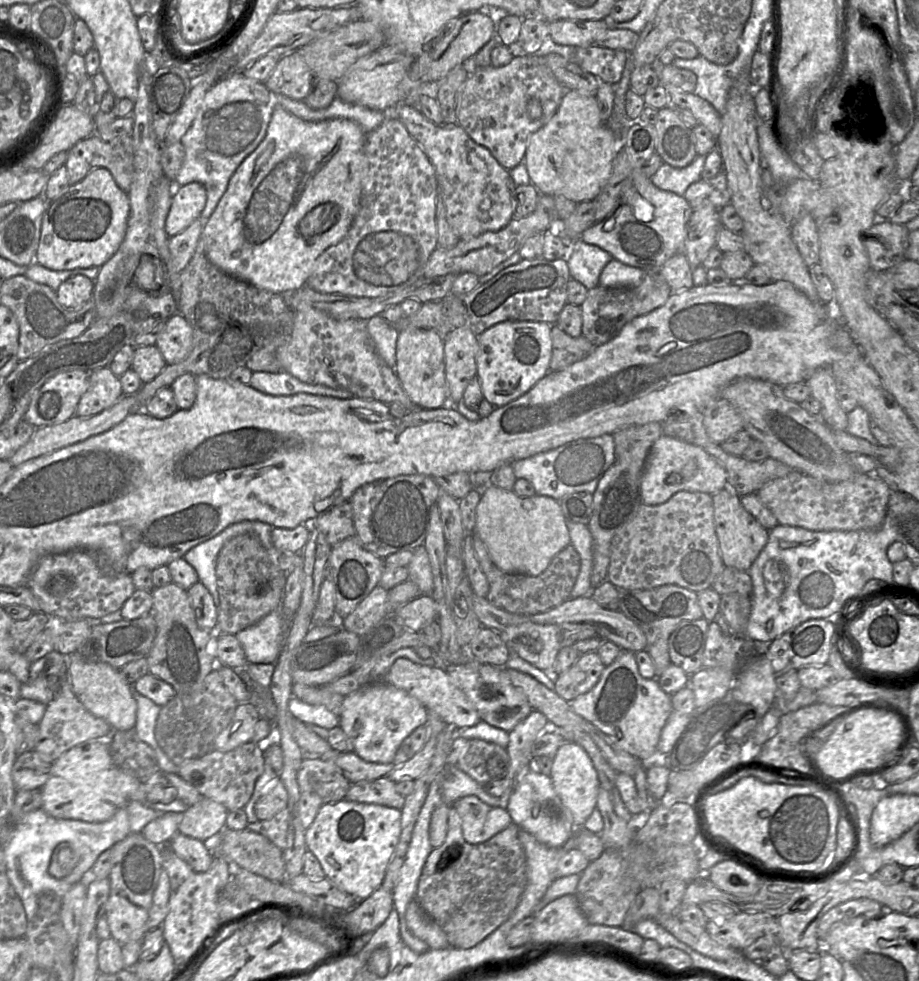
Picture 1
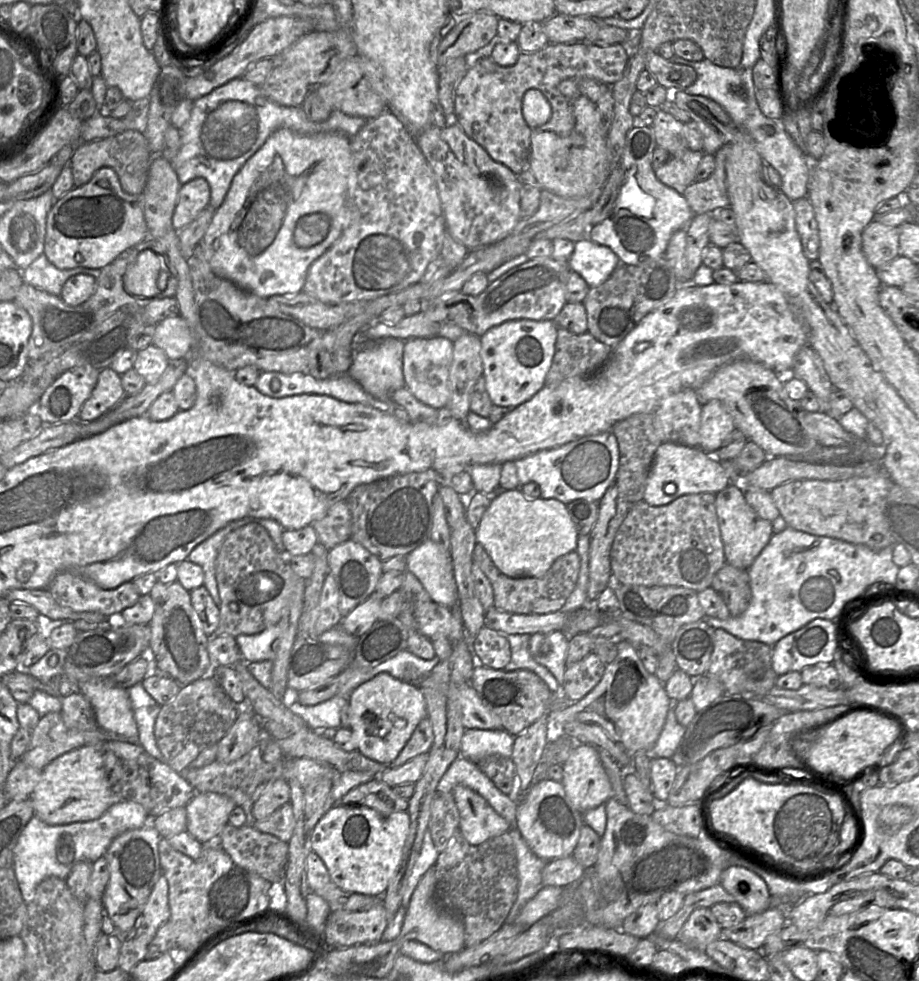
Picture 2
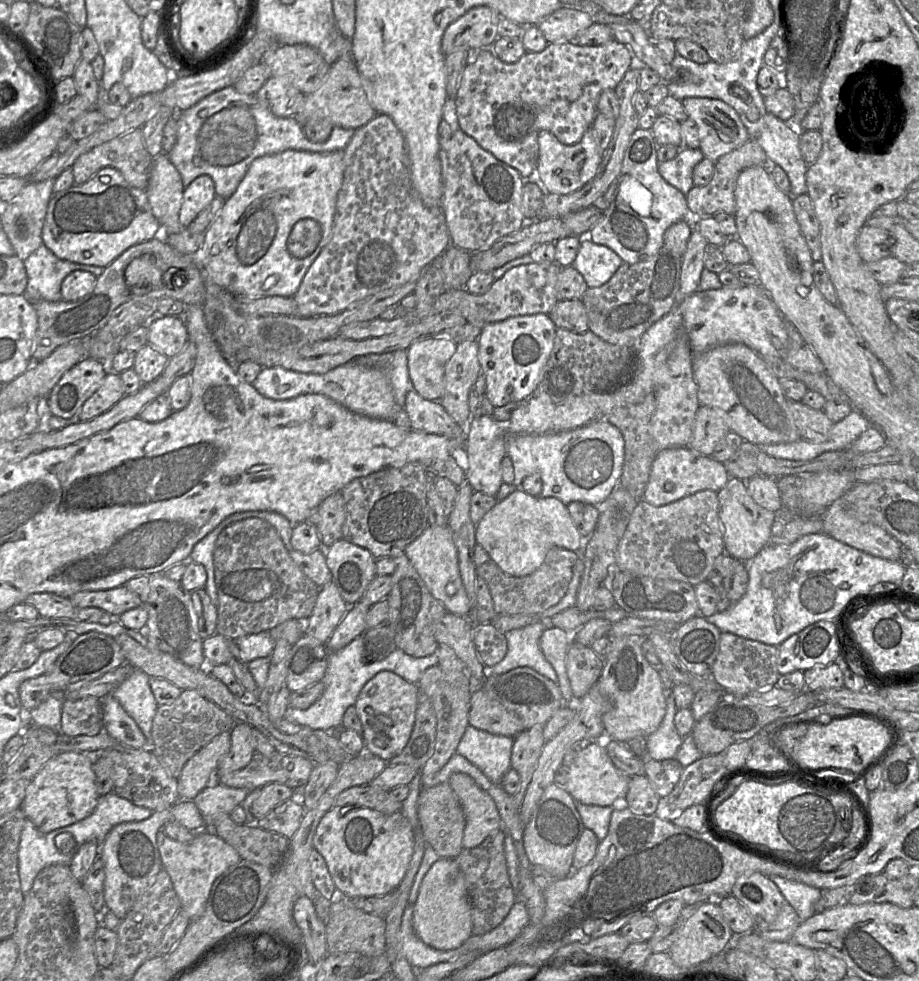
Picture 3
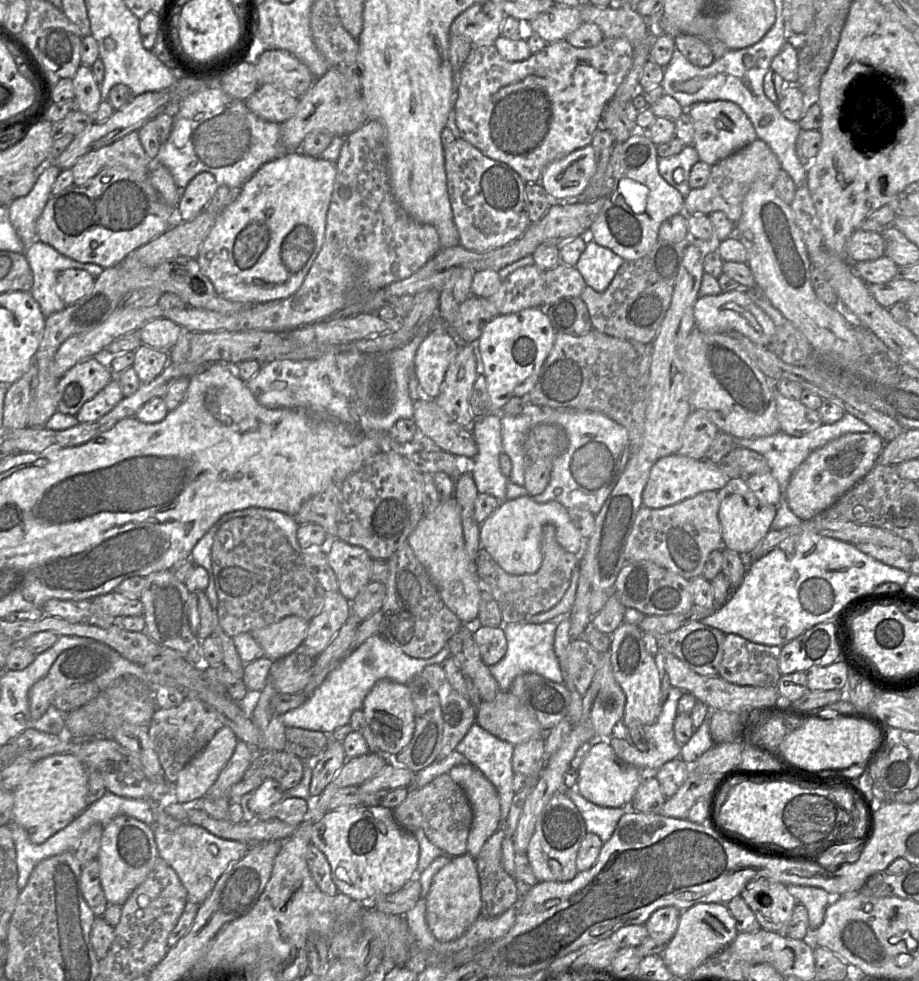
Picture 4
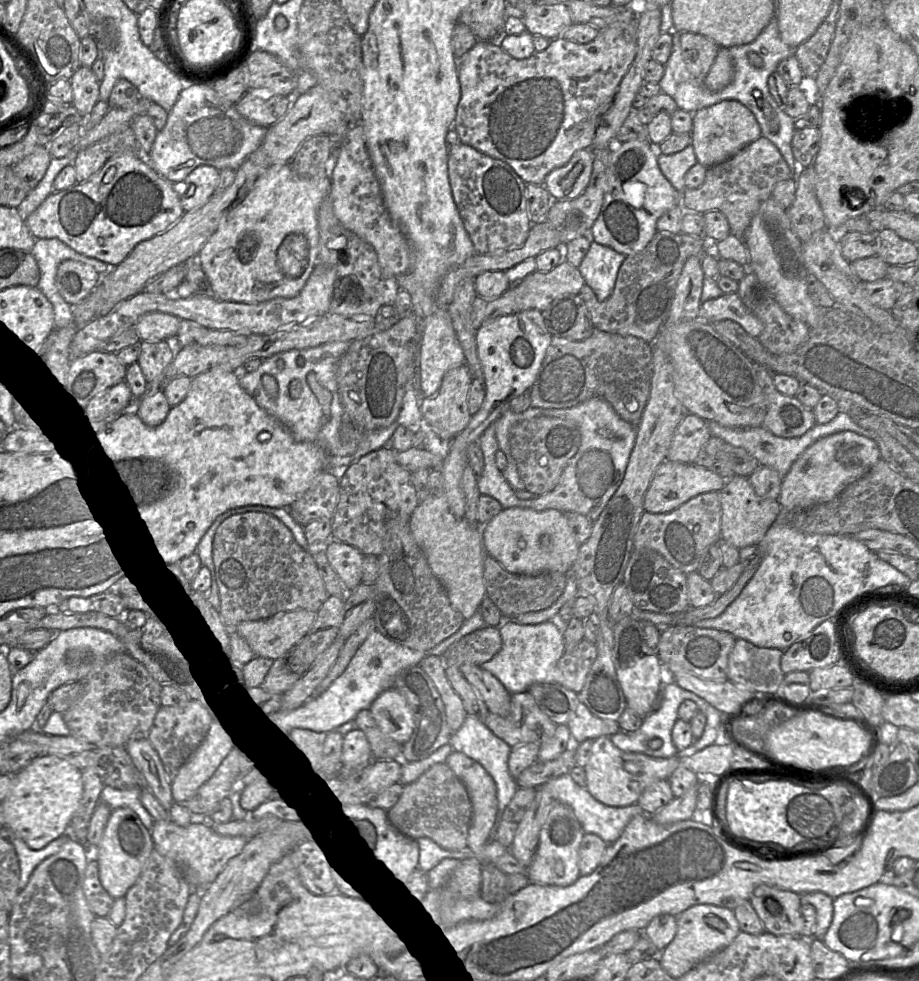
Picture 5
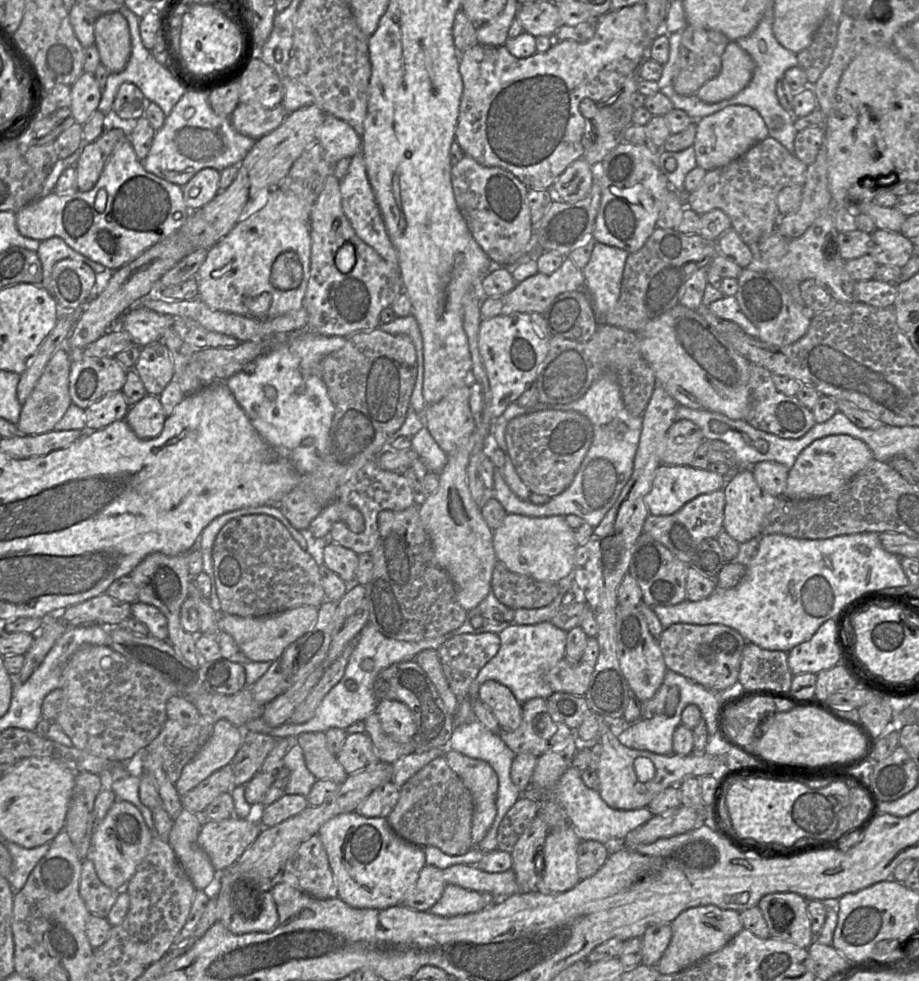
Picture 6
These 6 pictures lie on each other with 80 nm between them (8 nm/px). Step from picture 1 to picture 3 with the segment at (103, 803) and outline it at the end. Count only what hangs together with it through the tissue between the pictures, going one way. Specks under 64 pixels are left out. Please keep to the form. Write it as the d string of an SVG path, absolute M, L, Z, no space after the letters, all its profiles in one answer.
M69 751L51 758L30 780L20 808L40 832L49 833L90 816L99 798L90 756Z

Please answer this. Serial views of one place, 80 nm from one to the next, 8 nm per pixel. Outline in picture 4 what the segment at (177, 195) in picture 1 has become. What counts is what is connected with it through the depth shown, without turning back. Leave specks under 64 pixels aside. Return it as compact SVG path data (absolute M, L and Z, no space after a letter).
M209 172L197 174L184 188L182 198L177 206L178 218L189 221L202 212L218 188L215 177Z

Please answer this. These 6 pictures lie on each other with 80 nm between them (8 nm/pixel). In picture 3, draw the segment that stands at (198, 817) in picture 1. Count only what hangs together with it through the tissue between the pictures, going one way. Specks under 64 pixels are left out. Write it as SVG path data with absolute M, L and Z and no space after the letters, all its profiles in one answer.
M221 784L203 789L193 802L205 821L206 831L214 832L214 821L218 815L230 814L250 792L244 788L233 788Z

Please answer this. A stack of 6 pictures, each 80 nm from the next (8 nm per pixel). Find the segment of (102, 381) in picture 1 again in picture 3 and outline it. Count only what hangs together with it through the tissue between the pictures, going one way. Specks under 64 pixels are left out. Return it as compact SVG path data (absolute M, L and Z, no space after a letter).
M113 371L108 372L99 388L84 402L75 420L93 419L110 409L125 394L120 375Z

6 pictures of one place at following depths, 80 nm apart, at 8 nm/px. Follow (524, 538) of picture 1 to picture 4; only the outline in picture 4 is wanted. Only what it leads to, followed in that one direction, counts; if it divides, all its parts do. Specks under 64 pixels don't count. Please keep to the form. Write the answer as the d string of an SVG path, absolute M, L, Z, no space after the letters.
M529 495L501 502L479 527L479 542L491 558L508 574L536 573L543 561L541 539L545 525L555 527L556 542L567 552L580 555L584 540L570 520L568 510L556 501L537 503Z

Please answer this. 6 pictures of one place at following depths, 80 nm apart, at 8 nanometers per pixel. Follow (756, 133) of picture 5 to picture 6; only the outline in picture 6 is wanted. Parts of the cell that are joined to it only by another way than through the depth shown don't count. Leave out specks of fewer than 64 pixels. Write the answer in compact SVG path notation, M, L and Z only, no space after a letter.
M730 105L696 122L693 143L697 165L705 171L723 167L737 159L752 146L769 137L768 128L761 115L750 106Z

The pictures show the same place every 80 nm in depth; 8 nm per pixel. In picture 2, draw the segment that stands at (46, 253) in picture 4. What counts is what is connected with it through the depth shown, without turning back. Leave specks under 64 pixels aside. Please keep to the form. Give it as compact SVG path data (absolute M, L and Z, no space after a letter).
M42 253L22 273L23 283L43 290L51 295L60 296L62 287L67 279L76 274L88 274L95 279L100 275L101 269L76 267L72 269L58 269Z

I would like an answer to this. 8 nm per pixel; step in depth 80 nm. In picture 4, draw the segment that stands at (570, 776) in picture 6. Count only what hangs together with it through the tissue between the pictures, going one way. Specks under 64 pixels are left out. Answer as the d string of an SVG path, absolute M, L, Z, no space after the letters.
M575 789L565 791L580 812L587 832L597 835L603 843L608 842L628 807L601 807L586 800Z

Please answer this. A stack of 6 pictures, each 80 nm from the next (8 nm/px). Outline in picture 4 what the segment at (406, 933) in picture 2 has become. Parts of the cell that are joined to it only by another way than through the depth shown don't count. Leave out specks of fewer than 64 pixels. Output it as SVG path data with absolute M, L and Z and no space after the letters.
M468 854L453 857L433 877L426 896L426 923L440 942L460 937L480 916L481 893L475 858Z

